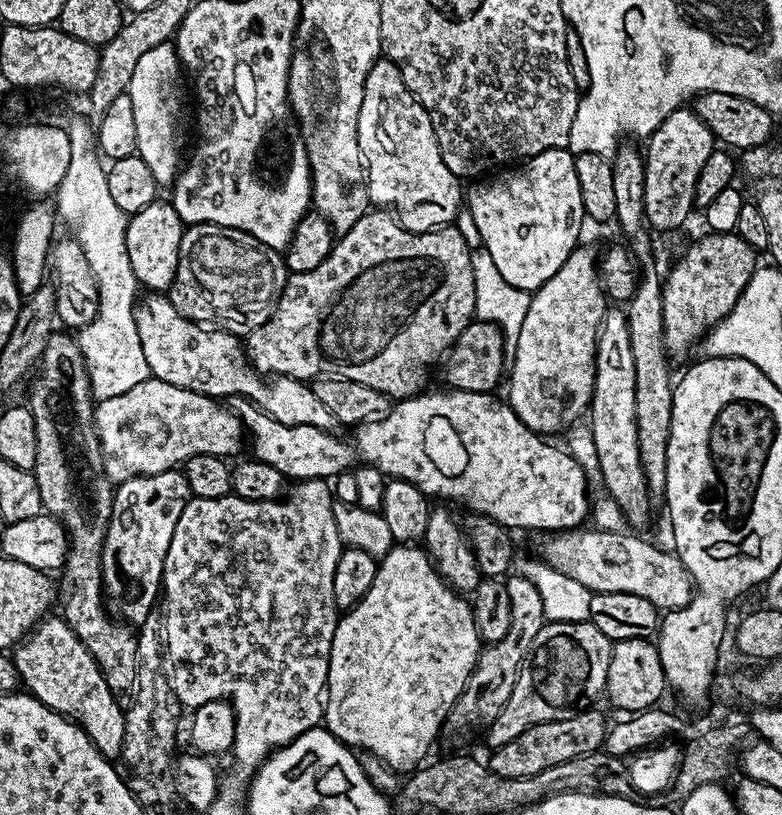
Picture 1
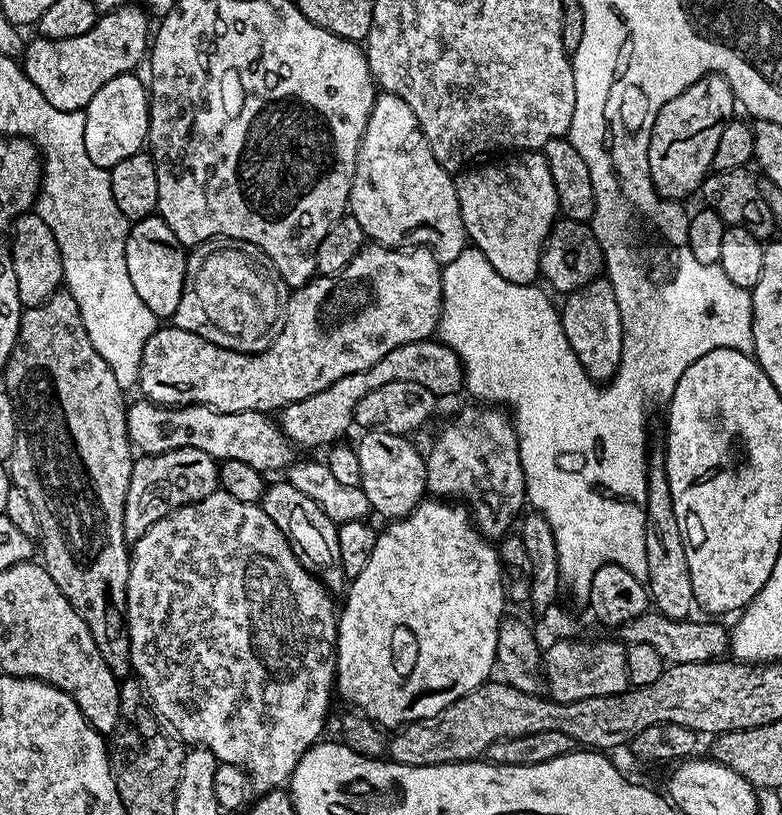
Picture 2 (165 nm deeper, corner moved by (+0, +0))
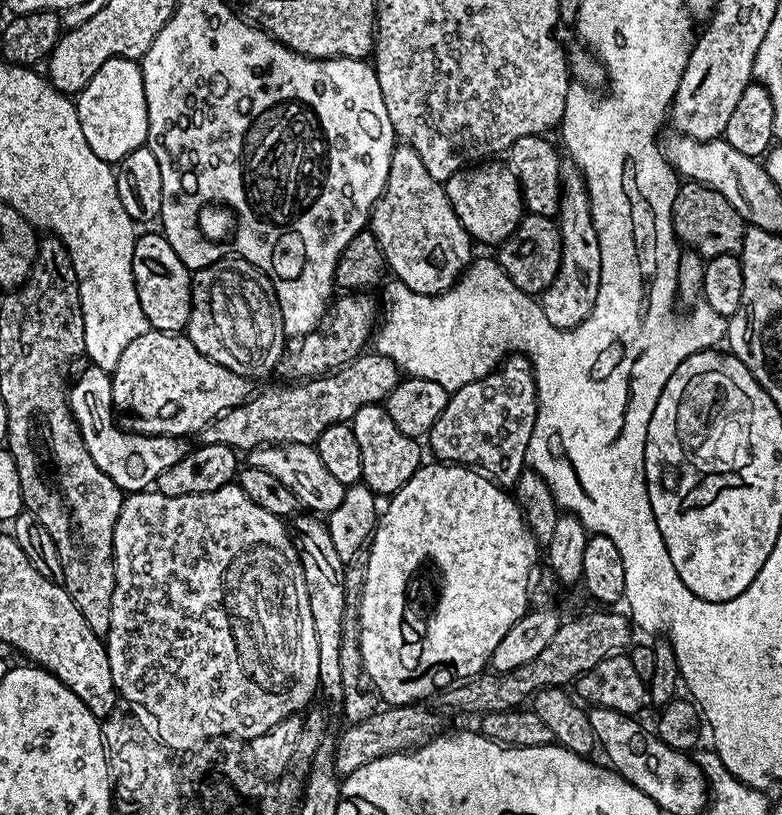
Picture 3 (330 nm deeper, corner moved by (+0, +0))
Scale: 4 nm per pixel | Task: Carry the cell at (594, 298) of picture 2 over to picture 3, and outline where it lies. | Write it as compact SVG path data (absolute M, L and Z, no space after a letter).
M568 166L562 172L562 195L558 213L560 225L560 265L556 277L538 299L547 321L555 328L576 328L594 310L602 278L602 250L590 214L590 198L580 169Z

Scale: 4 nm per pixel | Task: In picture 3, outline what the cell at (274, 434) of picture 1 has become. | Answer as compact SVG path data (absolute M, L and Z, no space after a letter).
M88 366L77 378L76 385L68 388L68 407L72 409L90 458L94 458L94 466L125 494L151 489L156 479L170 470L174 462L182 462L190 450L189 441L184 438L153 436L140 430L123 432L120 428L100 428L112 408L112 377L95 366Z

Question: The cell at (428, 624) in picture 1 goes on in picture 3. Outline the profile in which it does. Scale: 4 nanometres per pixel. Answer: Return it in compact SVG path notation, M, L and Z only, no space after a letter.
M447 462L425 463L387 501L388 509L383 509L372 533L370 547L367 549L366 563L364 564L364 589L360 591L360 649L362 662L366 674L370 674L370 682L374 682L376 692L385 705L415 704L427 701L432 691L443 690L450 684L461 680L468 680L471 676L479 676L489 667L494 646L506 638L506 630L514 626L529 611L527 598L527 583L530 579L530 570L538 563L536 548L538 542L532 536L532 531L520 517L520 508L511 495L508 496L503 487L497 484L491 476L463 464L450 464Z

